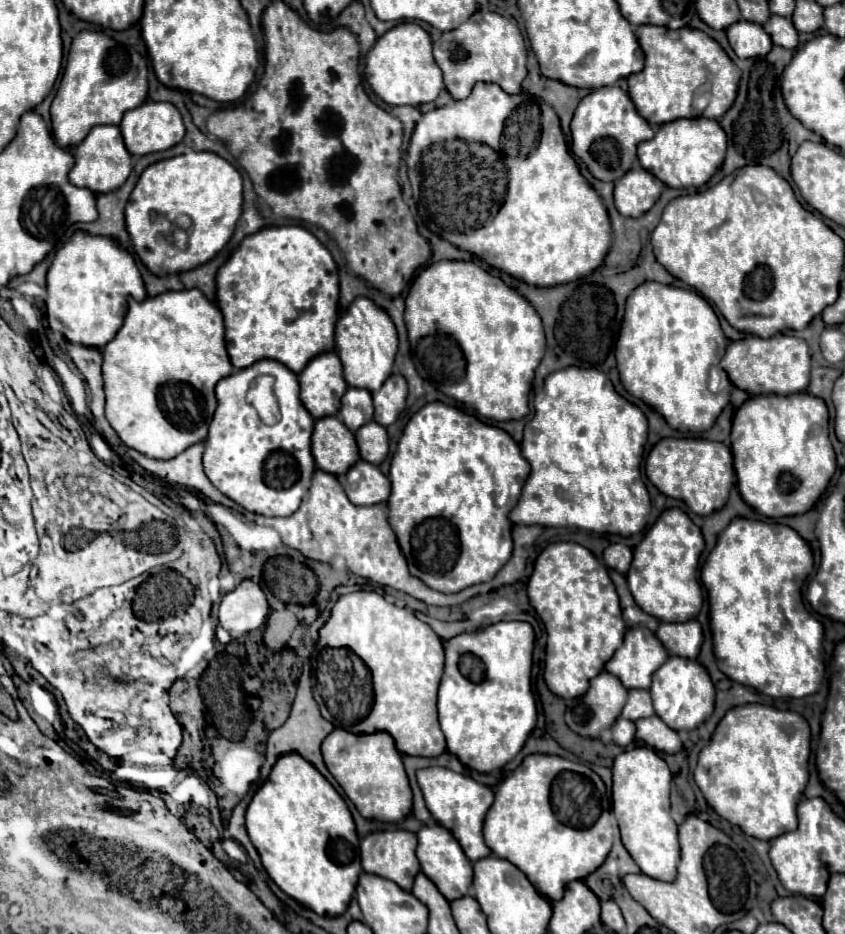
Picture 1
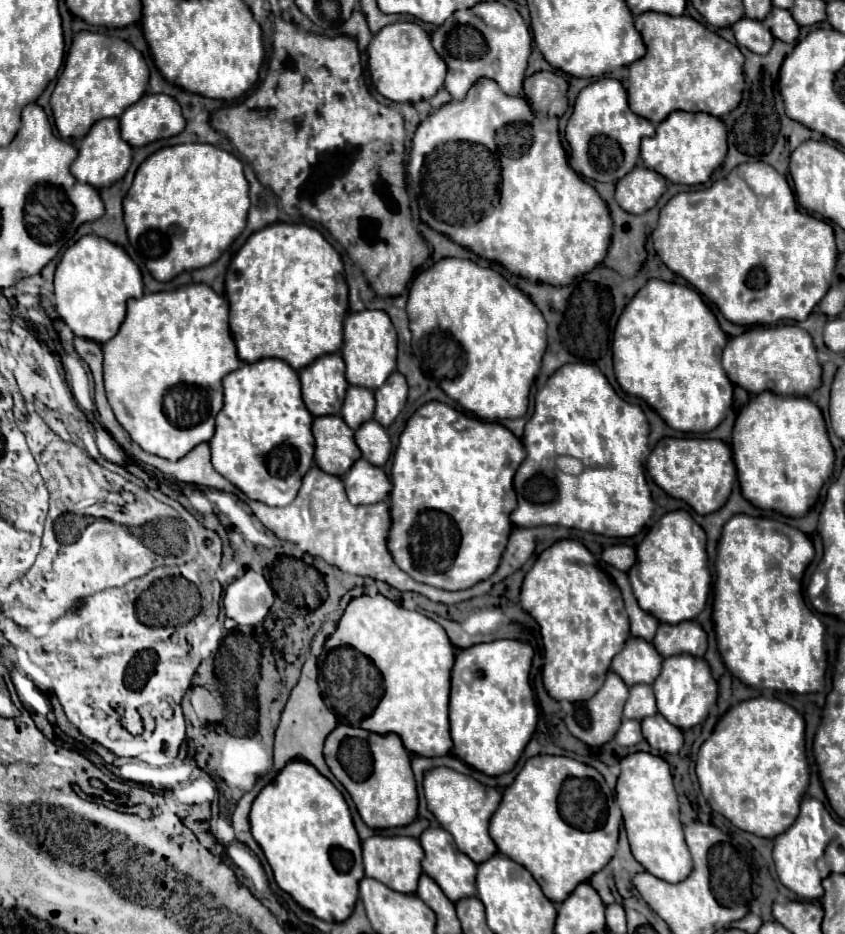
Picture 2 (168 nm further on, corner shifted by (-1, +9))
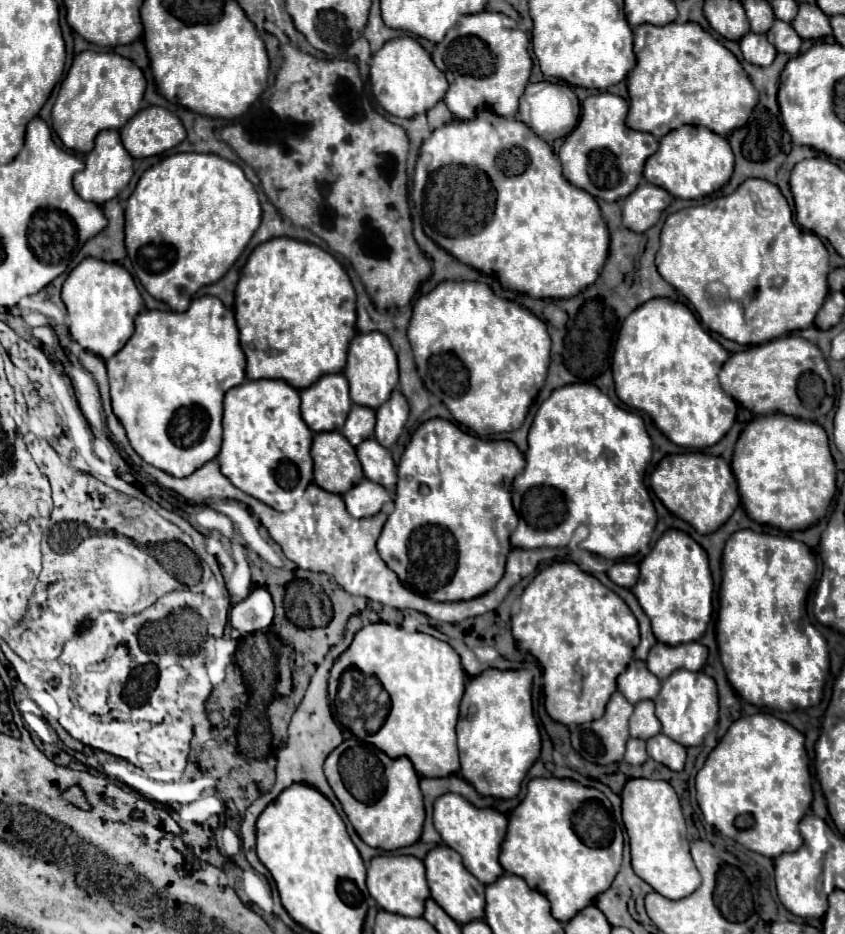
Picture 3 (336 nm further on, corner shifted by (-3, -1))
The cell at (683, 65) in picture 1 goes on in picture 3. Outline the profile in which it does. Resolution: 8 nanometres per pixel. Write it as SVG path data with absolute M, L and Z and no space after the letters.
M668 23L664 27L640 25L634 29L634 55L636 65L626 80L630 104L626 127L632 127L636 131L648 131L656 139L682 125L704 125L716 135L728 135L734 129L740 129L756 107L758 91L750 83L740 61L698 23Z

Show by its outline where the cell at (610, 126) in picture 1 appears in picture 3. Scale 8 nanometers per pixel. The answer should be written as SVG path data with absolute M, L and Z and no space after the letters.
M596 93L586 97L582 103L580 123L566 137L558 153L564 167L564 177L572 185L588 191L592 197L608 203L628 197L638 187L646 159L658 151L656 137L624 125L626 113L628 103L618 95Z

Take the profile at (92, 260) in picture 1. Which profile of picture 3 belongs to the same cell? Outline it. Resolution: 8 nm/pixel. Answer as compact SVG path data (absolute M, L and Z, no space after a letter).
M84 259L72 269L62 287L62 301L70 317L72 337L94 355L108 359L118 353L134 331L134 317L142 311L144 303L134 277L118 263L106 263L98 259Z

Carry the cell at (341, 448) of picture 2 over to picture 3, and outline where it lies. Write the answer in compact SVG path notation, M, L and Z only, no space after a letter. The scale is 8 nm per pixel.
M338 431L316 433L312 441L314 483L328 493L344 495L364 479L354 447Z

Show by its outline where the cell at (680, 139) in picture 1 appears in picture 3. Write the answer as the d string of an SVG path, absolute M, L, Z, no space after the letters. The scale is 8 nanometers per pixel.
M684 125L660 139L660 149L646 161L644 179L664 187L678 199L700 199L722 189L734 171L734 153L728 141L704 127Z

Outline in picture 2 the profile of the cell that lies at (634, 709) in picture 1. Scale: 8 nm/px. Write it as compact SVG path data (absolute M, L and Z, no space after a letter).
M632 685L630 687L630 697L624 705L624 717L626 719L644 719L648 715L654 715L656 709L656 699L654 691L650 685Z

